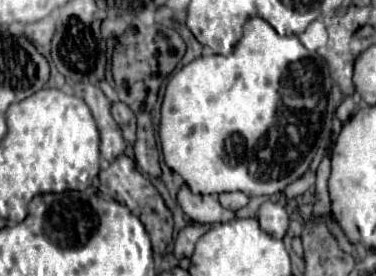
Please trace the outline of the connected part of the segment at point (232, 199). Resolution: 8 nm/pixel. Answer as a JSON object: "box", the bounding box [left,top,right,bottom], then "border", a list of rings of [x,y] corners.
{"box":[220,192,248,210],"border":[[[228,192],[228,194],[220,194],[220,204],[224,208],[230,208],[230,210],[240,210],[248,204],[248,196],[244,192]]]}

